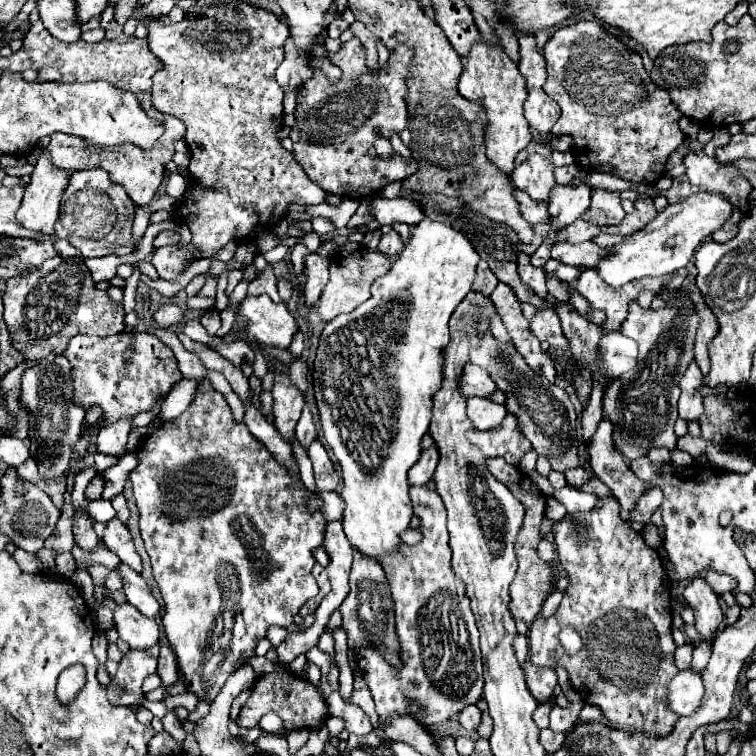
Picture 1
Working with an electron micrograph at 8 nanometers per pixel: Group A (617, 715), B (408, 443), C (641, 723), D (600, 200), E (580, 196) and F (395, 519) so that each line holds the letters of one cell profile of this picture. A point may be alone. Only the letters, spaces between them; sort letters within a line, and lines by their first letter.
A C
B F
D
E

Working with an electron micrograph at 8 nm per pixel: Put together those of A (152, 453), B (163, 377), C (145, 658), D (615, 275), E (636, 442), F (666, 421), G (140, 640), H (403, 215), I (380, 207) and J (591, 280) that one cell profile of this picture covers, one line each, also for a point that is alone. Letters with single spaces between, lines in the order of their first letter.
A
B
C
D
E F
G
H I
J

